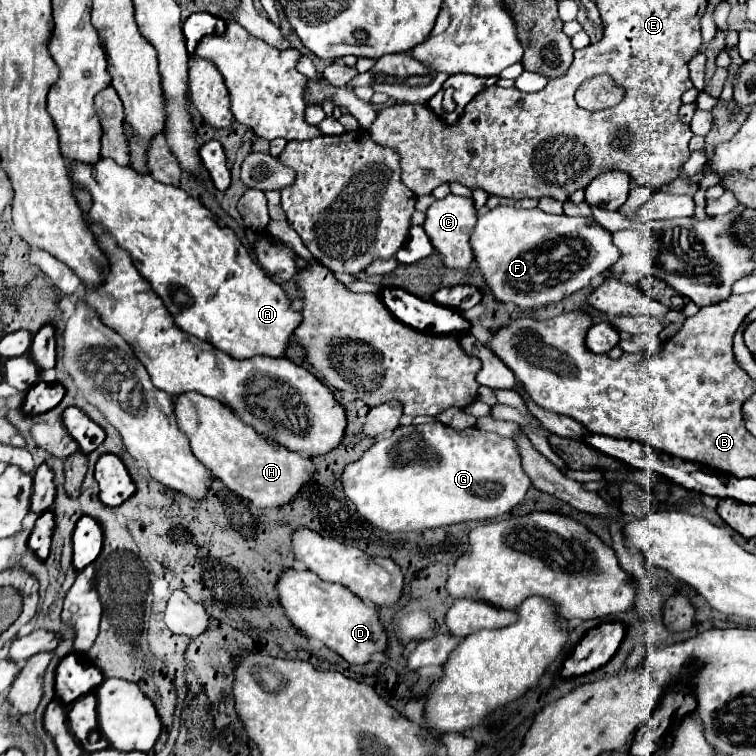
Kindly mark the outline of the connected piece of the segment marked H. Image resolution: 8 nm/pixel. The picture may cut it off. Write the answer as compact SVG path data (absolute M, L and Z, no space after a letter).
M184 393L174 399L174 411L180 429L190 439L194 457L202 461L228 489L260 509L288 505L316 473L312 459L292 453L276 441L264 439L216 399L200 393Z

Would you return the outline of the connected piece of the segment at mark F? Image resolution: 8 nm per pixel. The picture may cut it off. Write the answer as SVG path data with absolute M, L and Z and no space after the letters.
M494 207L478 217L476 227L470 235L470 247L474 261L488 283L492 295L502 303L514 303L522 309L534 309L548 303L562 301L564 297L588 287L590 279L608 271L620 257L618 247L612 243L612 233L584 217L550 215L542 209L516 209L516 207Z

